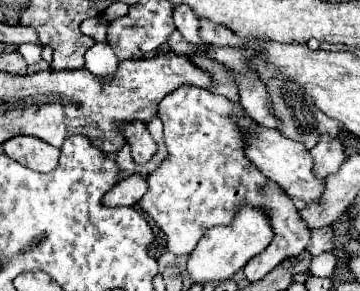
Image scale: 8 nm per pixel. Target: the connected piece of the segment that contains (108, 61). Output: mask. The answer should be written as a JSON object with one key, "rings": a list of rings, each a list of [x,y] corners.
{"rings":[[[96,42],[92,48],[88,48],[86,56],[84,56],[84,66],[100,78],[112,76],[118,68],[118,58],[114,54],[114,50],[110,50],[108,44],[104,42]]]}

